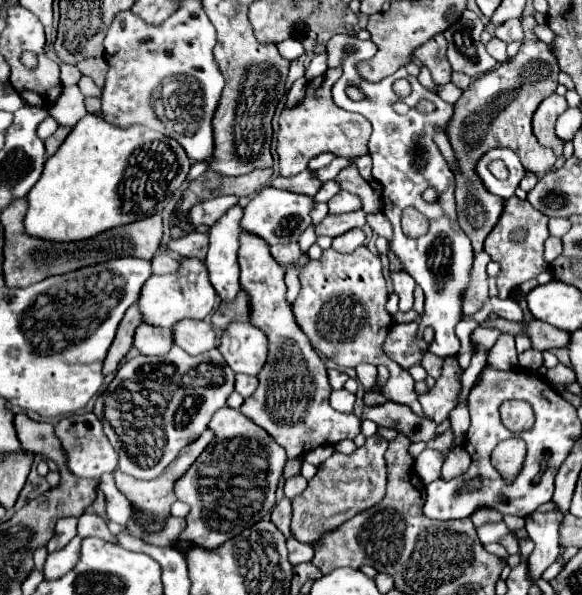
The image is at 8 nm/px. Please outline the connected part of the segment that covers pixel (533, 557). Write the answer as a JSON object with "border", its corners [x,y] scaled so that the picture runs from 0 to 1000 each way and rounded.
{"border":[[[959,852],[938,862],[914,862],[904,869],[904,892],[907,903],[918,909],[918,926],[907,936],[911,966],[918,973],[928,973],[935,956],[948,950],[962,933],[962,913],[959,913],[959,886],[966,879],[969,866]]]}

